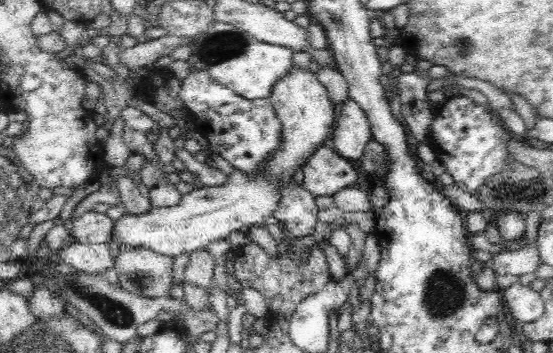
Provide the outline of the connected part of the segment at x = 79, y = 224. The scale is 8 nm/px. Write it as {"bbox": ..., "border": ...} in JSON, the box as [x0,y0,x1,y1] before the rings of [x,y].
{"bbox":[72,209,112,244],"border":[[[92,209],[73,220],[72,230],[74,240],[93,244],[110,241],[112,228],[112,219],[107,214]]]}

